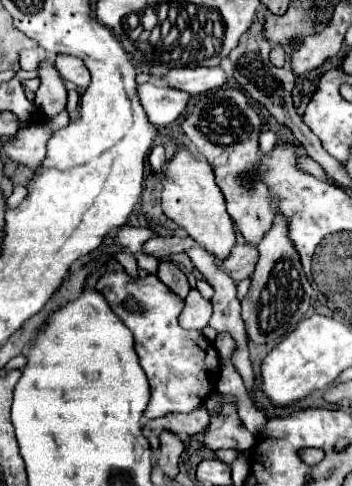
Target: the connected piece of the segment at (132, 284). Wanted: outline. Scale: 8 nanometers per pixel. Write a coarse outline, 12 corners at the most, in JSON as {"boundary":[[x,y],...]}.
{"boundary":[[154,274],[96,290],[134,334],[152,390],[144,418],[188,414],[216,390],[220,356],[180,328],[184,300]]}

